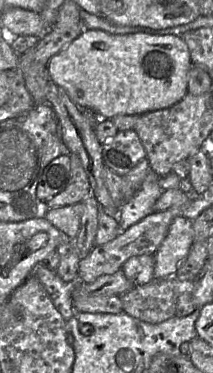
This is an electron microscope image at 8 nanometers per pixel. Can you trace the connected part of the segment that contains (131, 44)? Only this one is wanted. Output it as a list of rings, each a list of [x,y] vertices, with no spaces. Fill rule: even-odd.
[[[93,29],[84,30],[61,52],[52,56],[47,70],[51,80],[63,88],[77,106],[99,118],[111,119],[117,115],[140,116],[178,103],[187,94],[191,65],[188,47],[181,36],[145,32],[116,35]]]

